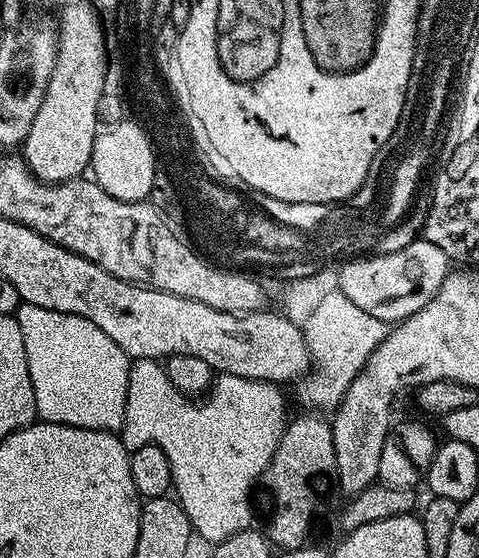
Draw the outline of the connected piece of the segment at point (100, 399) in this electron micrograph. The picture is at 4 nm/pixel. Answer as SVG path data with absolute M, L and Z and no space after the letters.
M21 304L17 307L16 322L18 327L22 327L22 343L26 343L26 363L30 367L30 383L34 383L34 399L36 400L36 416L40 421L49 421L59 425L69 425L70 427L82 427L83 429L107 429L109 431L119 431L124 428L124 416L126 415L126 387L128 386L128 367L130 358L128 354L106 335L106 331L94 327L90 319L82 319L78 315L70 315L62 311L50 311L46 307L34 307L33 305Z

